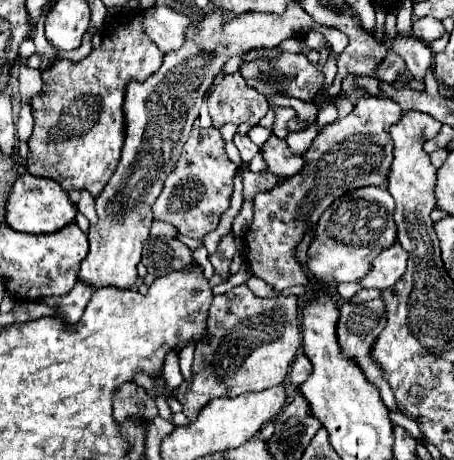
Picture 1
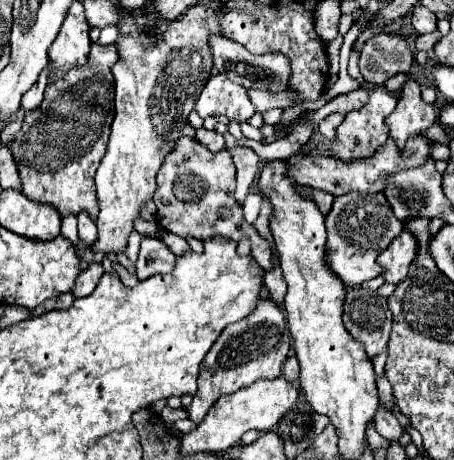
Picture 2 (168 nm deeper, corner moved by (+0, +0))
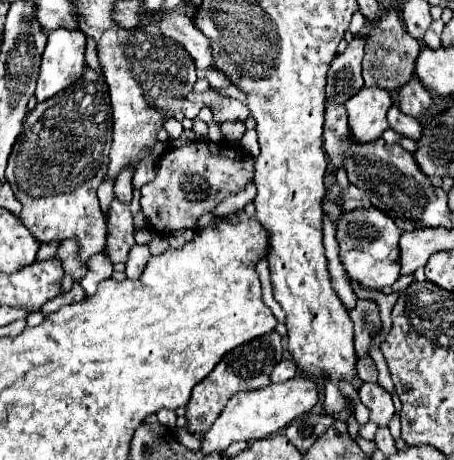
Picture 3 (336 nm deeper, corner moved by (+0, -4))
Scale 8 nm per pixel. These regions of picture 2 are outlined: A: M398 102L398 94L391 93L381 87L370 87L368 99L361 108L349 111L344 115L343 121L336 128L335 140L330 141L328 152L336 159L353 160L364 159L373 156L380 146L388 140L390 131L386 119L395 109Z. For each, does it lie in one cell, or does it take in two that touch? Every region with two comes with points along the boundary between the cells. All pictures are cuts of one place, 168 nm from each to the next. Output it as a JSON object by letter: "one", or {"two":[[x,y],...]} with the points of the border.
{"A":"one"}

